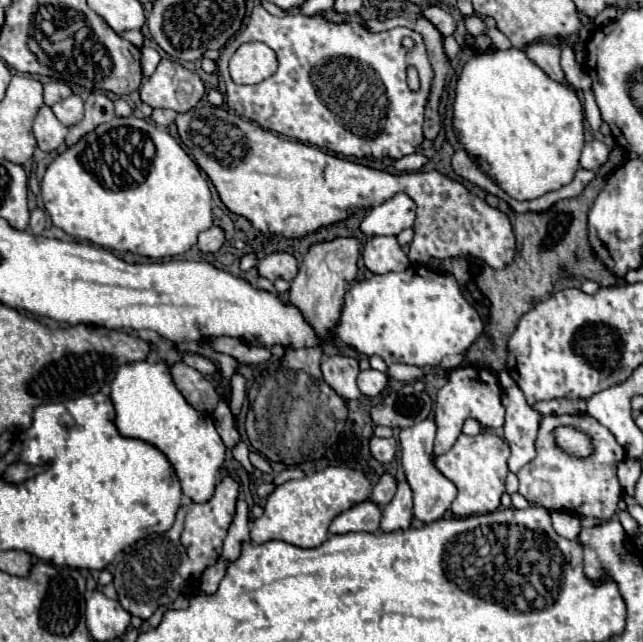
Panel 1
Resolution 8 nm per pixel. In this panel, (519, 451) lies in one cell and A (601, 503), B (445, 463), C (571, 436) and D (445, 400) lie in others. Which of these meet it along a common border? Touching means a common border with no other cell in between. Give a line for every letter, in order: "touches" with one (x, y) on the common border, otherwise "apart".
A: touches (534, 445)
B: touches (509, 452)
C: apart
D: touches (504, 409)

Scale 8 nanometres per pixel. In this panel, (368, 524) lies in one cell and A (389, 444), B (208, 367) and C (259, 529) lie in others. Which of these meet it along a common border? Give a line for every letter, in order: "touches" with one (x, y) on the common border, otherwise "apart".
A: apart
B: apart
C: touches (345, 510)

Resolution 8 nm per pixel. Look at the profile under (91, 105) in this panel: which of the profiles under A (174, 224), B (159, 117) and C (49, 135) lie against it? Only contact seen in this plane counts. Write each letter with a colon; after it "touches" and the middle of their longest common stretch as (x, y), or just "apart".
A: touches (91, 130)
B: apart
C: touches (65, 136)

